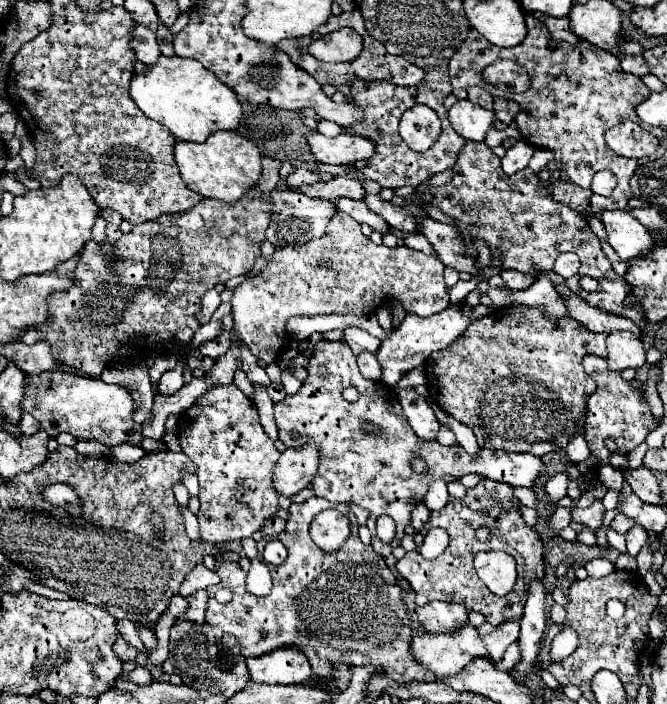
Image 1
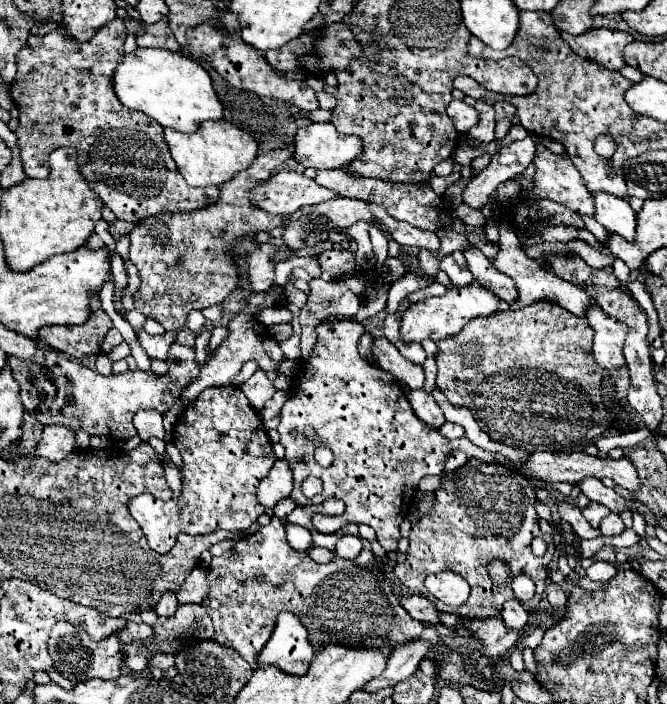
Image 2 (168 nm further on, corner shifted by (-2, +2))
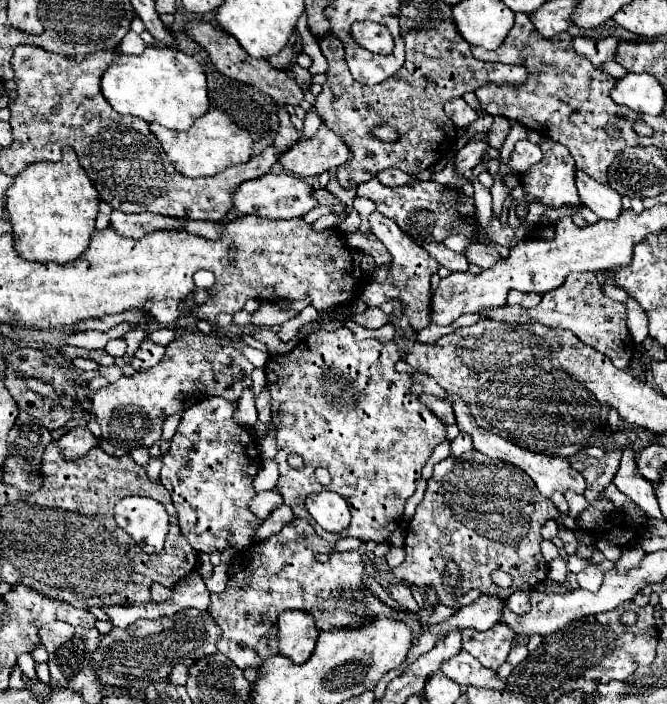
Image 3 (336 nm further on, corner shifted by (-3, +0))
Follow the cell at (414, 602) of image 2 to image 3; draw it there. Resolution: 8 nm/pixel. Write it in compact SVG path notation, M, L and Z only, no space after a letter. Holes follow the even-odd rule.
M392 583L392 585L390 585L390 597L392 597L400 607L404 607L404 609L408 609L408 611L412 611L412 613L418 613L418 611L420 611L420 607L416 605L416 601L414 601L414 597L412 597L412 593L410 593L410 587L406 587L404 583Z

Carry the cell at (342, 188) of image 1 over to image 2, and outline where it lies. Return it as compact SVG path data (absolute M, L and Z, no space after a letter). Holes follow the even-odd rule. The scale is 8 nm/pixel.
M279 171L271 175L267 183L255 187L251 193L255 207L267 209L275 215L289 215L303 205L317 205L335 197L339 197L339 193L331 193L331 189L293 171Z

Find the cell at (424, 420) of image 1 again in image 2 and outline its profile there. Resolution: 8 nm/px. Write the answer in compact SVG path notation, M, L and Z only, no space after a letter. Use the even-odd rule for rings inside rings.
M407 391L407 401L413 407L419 421L429 425L431 429L439 429L445 423L441 407L435 403L435 399L423 391Z

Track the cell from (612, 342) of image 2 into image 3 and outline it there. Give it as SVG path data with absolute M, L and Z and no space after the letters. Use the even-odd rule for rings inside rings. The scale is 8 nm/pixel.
M572 273L572 275L568 275L568 279L556 291L544 293L540 305L536 305L532 309L524 309L520 305L504 305L498 309L478 311L478 315L482 319L494 319L494 321L512 321L512 323L536 321L536 323L542 323L546 327L568 329L582 343L604 353L618 369L626 369L630 365L630 359L632 359L634 341L632 341L632 335L626 329L626 321L624 321L626 307L622 303L608 299L602 293L594 273Z

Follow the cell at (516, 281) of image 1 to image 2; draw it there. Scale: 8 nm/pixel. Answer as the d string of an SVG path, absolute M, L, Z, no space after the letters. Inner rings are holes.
M503 221L503 225L500 225L499 231L499 255L493 259L493 265L495 265L501 273L505 273L505 275L509 275L511 279L515 279L515 285L517 285L517 293L519 293L519 295L517 295L517 299L515 299L513 305L525 307L525 305L531 305L531 303L535 303L535 301L547 299L547 301L551 301L551 303L561 305L563 309L571 311L571 313L577 315L577 317L583 317L583 313L587 313L587 305L591 305L591 303L589 303L589 295L587 295L585 291L577 289L577 287L575 287L573 283L569 283L569 281L559 279L553 271L545 271L537 261L529 259L529 257L519 249L519 237L517 237L517 233L513 231L513 227L509 227L509 221Z

